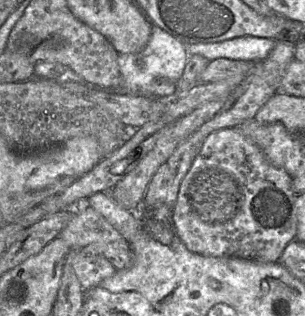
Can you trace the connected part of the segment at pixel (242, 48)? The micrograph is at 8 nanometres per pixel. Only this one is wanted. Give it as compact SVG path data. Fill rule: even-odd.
M242 36L213 43L186 44L188 55L201 55L209 62L216 59L262 62L275 46L270 38Z

